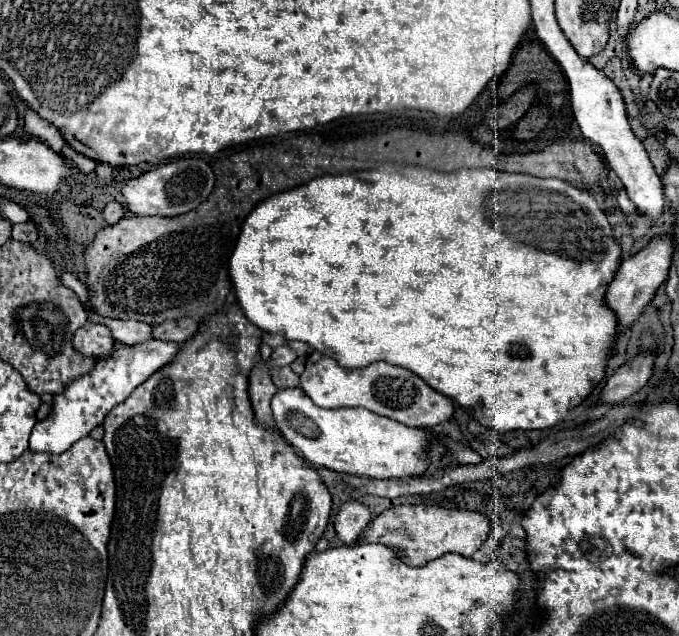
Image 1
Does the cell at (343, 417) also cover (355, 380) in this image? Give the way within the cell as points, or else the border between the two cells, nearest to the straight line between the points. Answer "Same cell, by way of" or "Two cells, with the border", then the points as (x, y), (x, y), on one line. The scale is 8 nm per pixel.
Two cells, with the border (300, 387), (321, 408), (361, 407), (371, 410), (371, 412), (376, 412), (379, 416), (401, 422), (405, 426), (418, 429), (424, 428)

